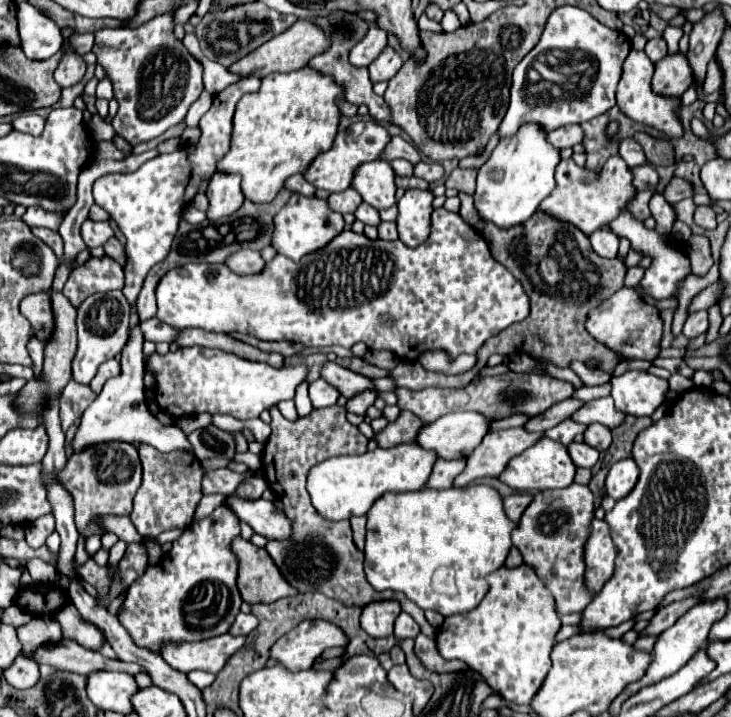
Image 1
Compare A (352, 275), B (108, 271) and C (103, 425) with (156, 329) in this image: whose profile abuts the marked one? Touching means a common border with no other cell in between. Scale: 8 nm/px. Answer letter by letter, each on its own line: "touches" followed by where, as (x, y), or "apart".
A: touches (167, 323)
B: apart
C: touches (142, 331)

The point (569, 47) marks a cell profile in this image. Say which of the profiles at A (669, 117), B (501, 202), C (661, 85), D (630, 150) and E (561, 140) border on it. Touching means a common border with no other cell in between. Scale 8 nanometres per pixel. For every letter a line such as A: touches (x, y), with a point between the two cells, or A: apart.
A: touches (620, 77)
B: touches (521, 126)
C: apart
D: apart
E: touches (563, 125)

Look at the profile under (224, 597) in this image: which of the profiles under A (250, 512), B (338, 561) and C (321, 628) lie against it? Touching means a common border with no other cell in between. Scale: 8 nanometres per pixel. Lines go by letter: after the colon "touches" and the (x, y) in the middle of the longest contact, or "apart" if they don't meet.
A: touches (233, 511)
B: apart
C: apart

